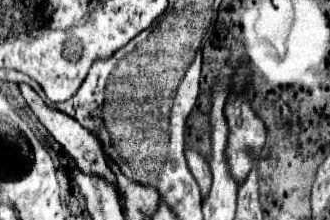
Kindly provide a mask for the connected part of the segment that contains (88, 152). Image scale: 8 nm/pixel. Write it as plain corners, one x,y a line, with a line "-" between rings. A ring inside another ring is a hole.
19,83
19,89
21,89
21,93
23,93
23,97
25,97
27,105
29,105
29,109
37,115
37,119
43,123
43,127
55,137
55,141
63,145
63,149
65,149
67,155
77,163
77,167
79,167
81,171
85,171
85,173
99,175
99,177
103,177
103,179
107,179
109,183
115,185
115,175
111,173
111,169
109,169
107,163
105,163
105,157
103,157
99,139
97,139
93,133
85,131
85,127
81,127
81,125
79,125
73,117
69,117
67,113
61,113
61,111
57,111
57,109
53,109
53,107
47,107
47,105
41,101
41,97
39,97
27,83

